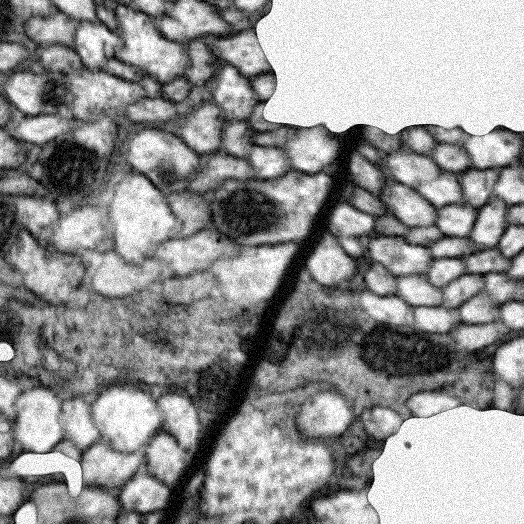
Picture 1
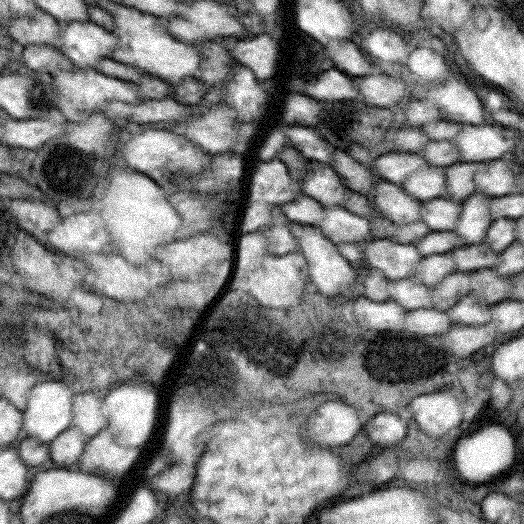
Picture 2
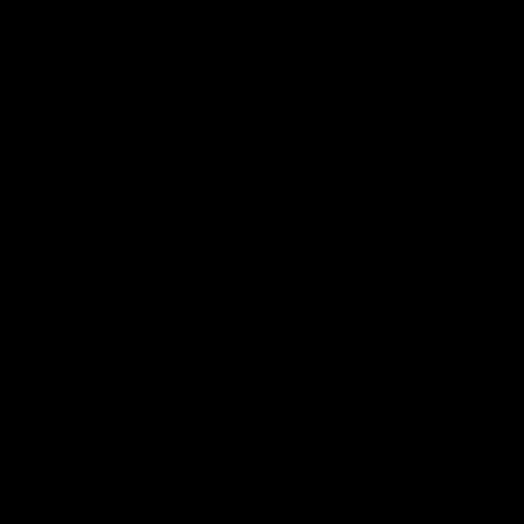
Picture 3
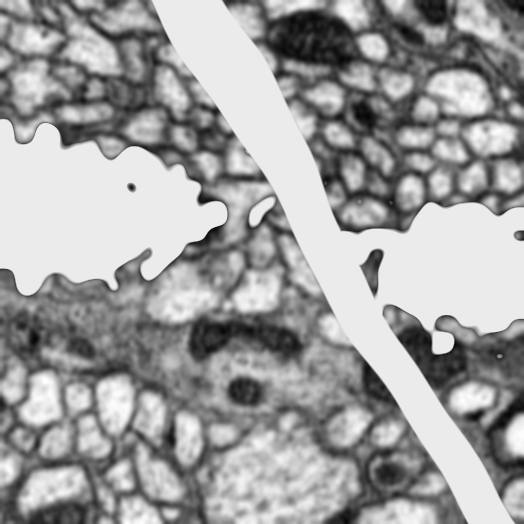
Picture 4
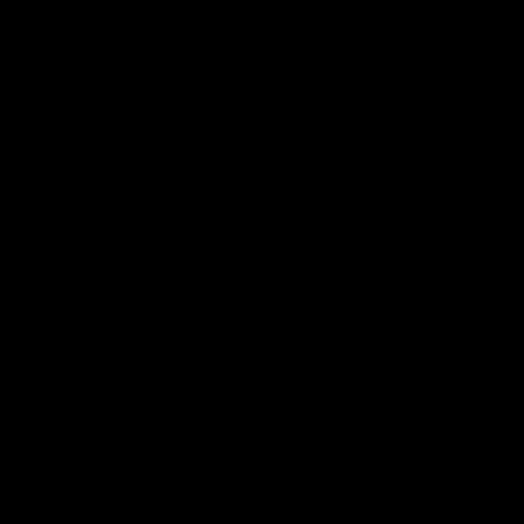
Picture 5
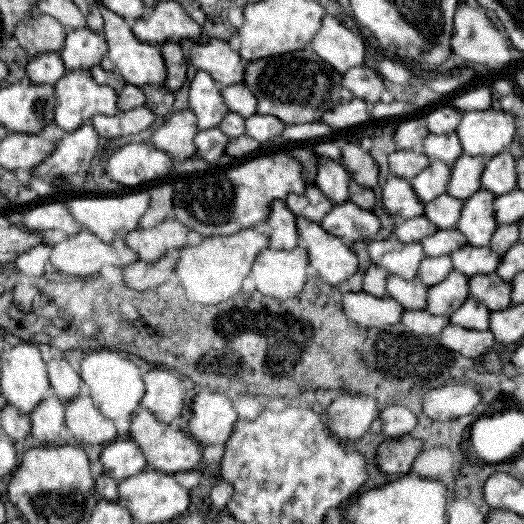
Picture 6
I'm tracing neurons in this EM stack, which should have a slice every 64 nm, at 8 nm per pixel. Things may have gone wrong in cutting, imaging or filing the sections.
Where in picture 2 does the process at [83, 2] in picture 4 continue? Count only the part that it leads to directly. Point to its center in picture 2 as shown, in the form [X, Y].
[156, 2]

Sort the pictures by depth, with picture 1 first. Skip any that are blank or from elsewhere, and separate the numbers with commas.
1, 2, 6, 4

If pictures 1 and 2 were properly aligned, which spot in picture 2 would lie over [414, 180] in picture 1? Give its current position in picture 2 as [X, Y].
[405, 177]

